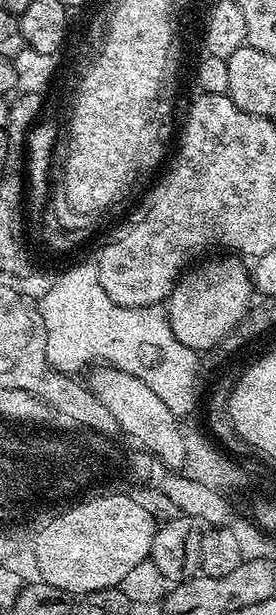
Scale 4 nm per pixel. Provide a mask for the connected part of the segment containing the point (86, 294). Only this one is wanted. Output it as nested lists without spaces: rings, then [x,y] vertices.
[[[94,263],[65,269],[37,300],[37,307],[45,322],[47,360],[58,372],[75,374],[79,364],[99,360],[95,362],[119,368],[154,385],[170,411],[189,413],[188,408],[194,403],[195,352],[177,342],[177,334],[173,334],[162,307],[117,306],[105,294]]]

